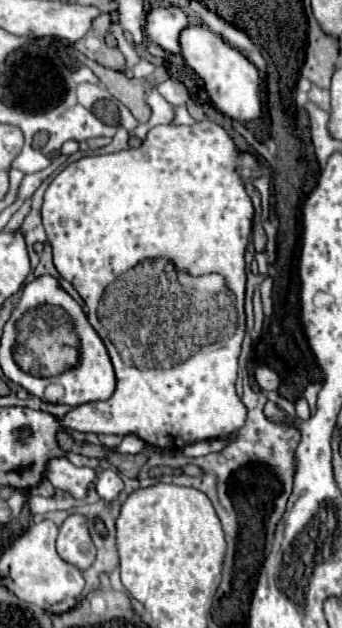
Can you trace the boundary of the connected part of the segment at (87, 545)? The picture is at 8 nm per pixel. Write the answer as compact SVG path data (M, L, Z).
M78 514L68 516L60 526L60 534L56 540L56 550L64 562L76 566L80 572L88 570L96 558L96 548L90 540L86 520Z

